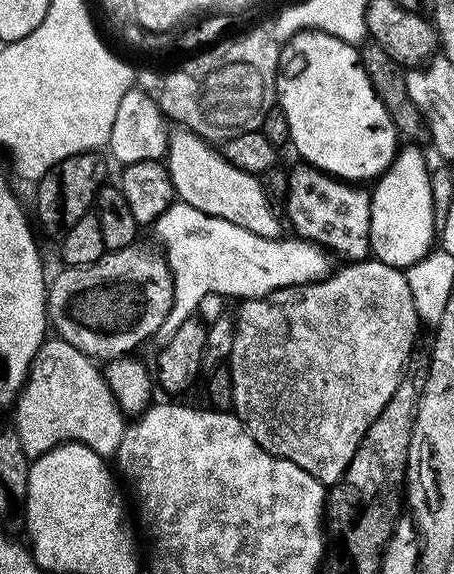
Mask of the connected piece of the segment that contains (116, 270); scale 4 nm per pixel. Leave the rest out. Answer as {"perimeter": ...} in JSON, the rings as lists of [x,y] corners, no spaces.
{"perimeter":[[[132,244],[126,249],[107,251],[90,265],[62,268],[62,273],[47,285],[47,321],[52,328],[53,325],[57,328],[54,329],[56,336],[101,363],[132,354],[148,337],[156,338],[173,306],[173,276],[168,265],[158,254],[156,257],[153,253],[140,253],[137,248]]]}

